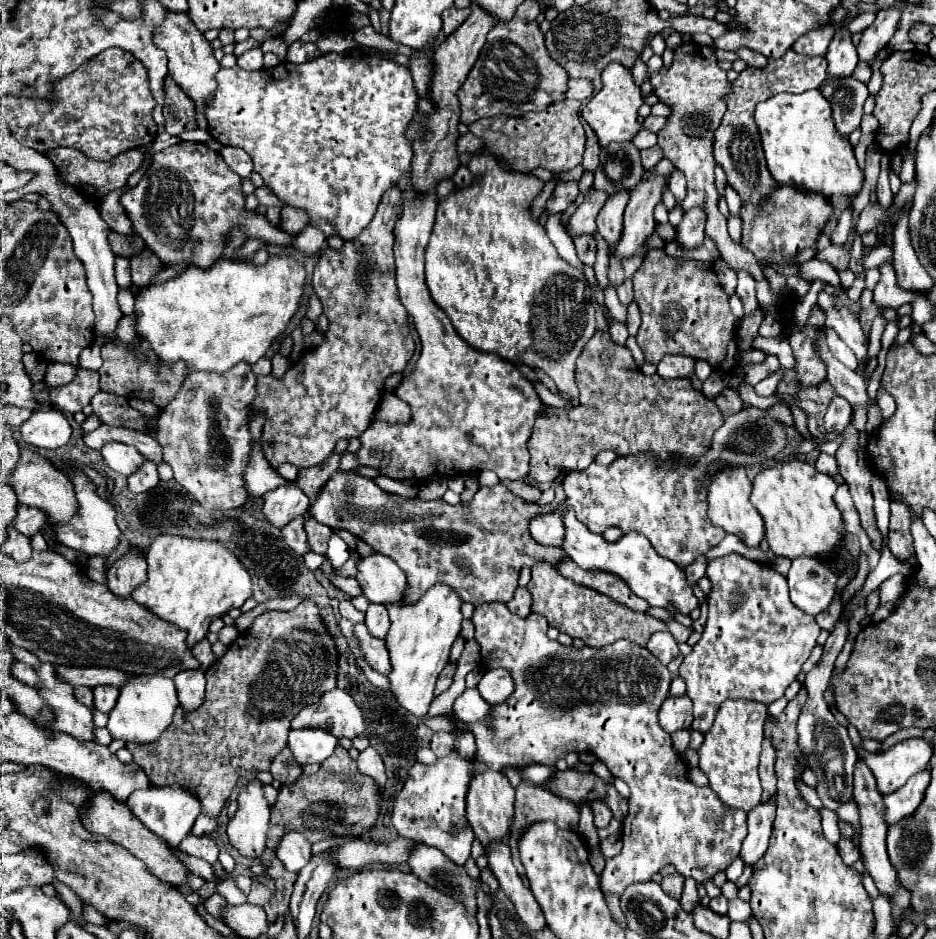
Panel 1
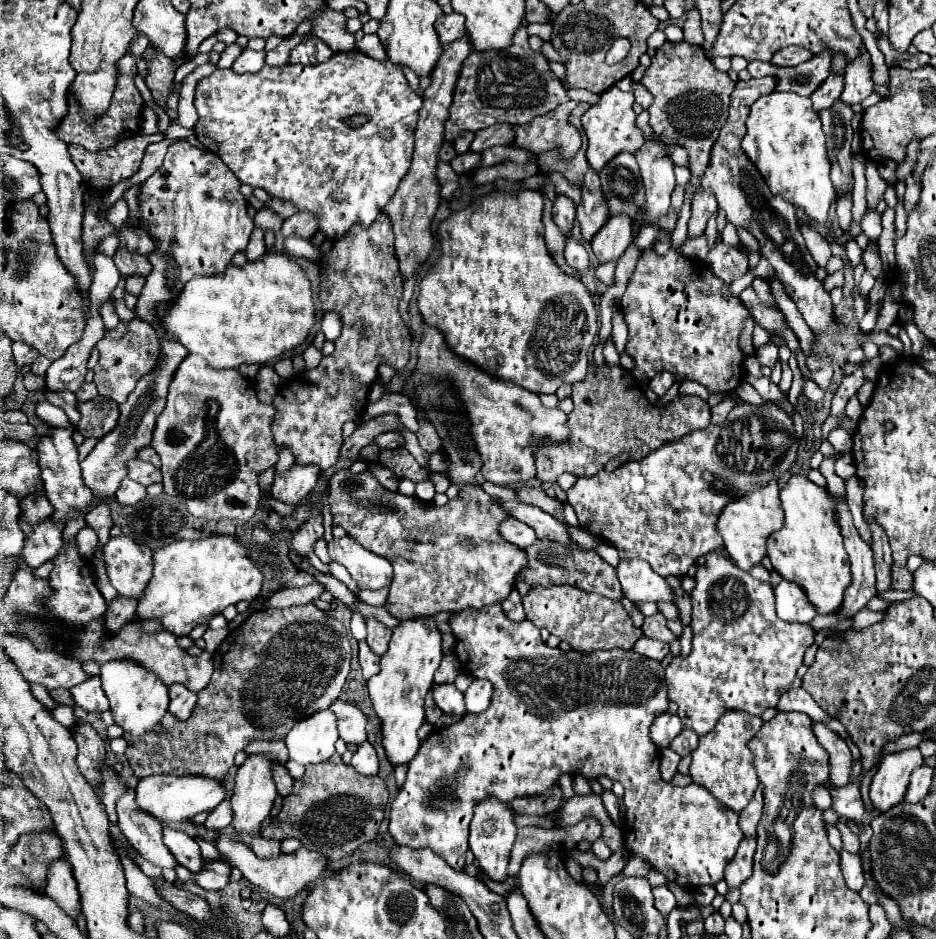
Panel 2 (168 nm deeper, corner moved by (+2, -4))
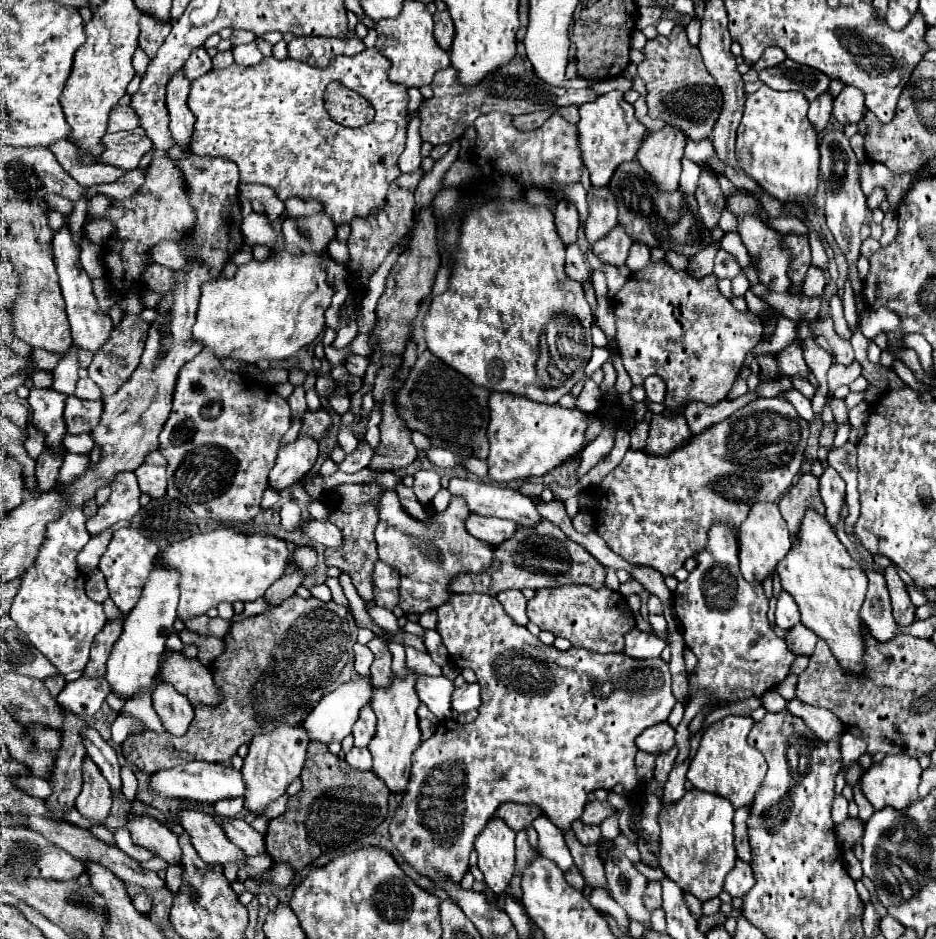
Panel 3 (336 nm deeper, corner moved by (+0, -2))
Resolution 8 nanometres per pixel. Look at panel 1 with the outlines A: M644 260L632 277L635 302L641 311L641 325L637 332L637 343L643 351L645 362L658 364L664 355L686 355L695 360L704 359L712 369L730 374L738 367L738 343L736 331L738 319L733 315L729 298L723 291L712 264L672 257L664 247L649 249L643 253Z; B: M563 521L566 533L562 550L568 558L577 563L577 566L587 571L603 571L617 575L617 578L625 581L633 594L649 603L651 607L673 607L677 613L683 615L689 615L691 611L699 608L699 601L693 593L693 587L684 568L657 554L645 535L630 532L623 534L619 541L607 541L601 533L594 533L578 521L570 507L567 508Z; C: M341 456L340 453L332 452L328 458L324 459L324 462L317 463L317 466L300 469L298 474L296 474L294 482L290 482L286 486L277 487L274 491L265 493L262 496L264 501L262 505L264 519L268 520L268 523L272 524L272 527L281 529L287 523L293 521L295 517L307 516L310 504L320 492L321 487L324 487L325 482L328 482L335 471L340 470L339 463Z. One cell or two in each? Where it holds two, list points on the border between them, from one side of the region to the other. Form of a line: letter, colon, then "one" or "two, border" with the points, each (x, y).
A: one
B: one
C: two, border (295, 481), (296, 485), (311, 502)

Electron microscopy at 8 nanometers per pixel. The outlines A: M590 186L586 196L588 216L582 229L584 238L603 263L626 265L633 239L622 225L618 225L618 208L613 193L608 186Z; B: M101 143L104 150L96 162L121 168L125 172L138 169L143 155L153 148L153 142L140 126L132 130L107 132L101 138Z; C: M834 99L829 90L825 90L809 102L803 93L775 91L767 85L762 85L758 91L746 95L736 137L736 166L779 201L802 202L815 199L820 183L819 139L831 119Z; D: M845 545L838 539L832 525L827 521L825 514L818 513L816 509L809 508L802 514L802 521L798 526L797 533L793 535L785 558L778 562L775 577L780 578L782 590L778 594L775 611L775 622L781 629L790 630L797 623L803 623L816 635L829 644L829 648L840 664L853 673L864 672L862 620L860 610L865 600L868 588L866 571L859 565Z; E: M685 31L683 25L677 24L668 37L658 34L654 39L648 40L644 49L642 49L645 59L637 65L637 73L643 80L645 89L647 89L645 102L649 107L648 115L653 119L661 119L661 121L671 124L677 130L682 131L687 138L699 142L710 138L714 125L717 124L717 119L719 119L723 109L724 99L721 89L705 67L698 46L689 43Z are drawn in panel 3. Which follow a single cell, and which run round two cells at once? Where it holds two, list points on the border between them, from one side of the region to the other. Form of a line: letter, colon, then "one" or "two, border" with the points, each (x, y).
A: two, border (617, 225), (604, 235), (591, 244)
B: one
C: two, border (810, 102), (806, 116), (820, 133)
D: two, border (782, 590), (785, 590), (798, 606), (800, 621)
E: one

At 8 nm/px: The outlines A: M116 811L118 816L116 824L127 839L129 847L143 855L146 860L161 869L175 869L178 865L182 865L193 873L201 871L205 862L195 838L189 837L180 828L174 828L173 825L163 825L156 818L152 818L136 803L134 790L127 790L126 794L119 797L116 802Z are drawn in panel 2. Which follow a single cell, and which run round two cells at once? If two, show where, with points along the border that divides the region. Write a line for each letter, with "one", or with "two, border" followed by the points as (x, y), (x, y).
A: two, border (163, 825), (161, 827), (161, 842), (178, 864)

